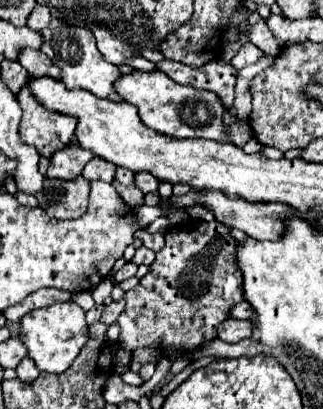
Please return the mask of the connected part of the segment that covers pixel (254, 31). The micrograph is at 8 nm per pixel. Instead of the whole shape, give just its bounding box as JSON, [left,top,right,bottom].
[249,20,279,56]

